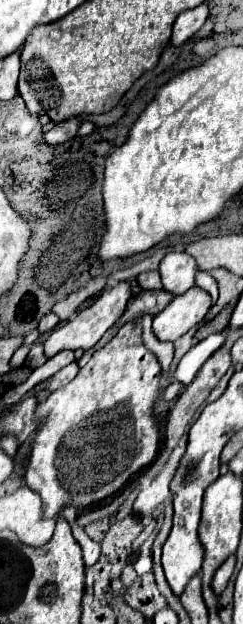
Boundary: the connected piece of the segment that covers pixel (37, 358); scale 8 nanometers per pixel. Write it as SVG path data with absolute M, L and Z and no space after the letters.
M34 345L34 347L30 349L30 353L28 353L26 365L28 365L30 369L36 369L36 367L40 367L40 365L44 365L44 363L46 363L46 355L44 355L42 345Z

